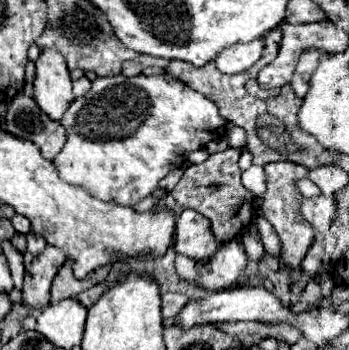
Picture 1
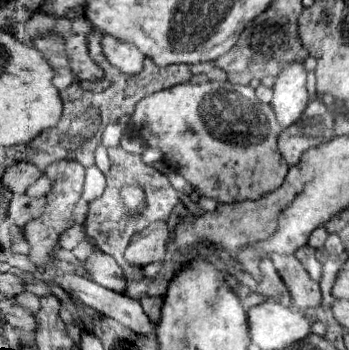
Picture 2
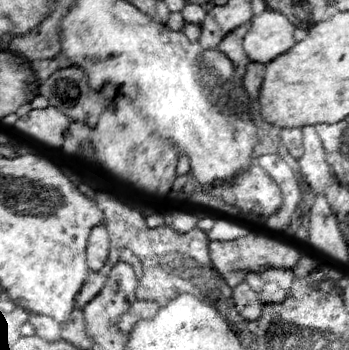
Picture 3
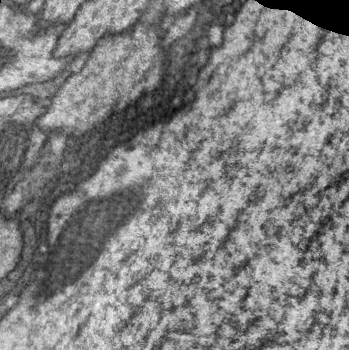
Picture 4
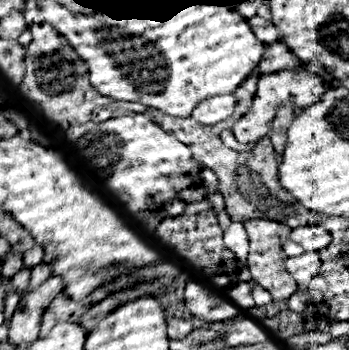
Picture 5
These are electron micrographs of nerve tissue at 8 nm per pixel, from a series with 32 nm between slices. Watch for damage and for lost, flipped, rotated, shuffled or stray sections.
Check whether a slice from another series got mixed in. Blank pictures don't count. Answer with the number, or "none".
4

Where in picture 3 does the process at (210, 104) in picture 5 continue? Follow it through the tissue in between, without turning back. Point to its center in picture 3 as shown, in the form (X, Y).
(98, 247)

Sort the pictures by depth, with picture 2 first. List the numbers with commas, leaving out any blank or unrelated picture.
2, 1, 5, 3

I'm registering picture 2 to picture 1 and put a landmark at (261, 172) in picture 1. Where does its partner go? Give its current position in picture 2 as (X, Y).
(87, 177)

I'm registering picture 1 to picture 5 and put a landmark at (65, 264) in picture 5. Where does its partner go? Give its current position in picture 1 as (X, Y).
(58, 238)

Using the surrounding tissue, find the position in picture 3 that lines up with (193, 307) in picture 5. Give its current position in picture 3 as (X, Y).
(280, 164)

